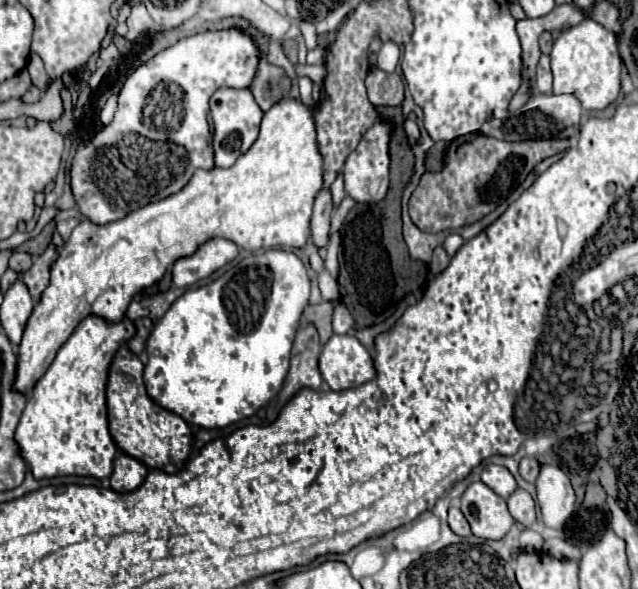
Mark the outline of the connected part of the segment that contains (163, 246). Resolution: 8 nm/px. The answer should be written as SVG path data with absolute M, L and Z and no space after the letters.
M280 98L280 102L274 102L272 108L264 114L258 140L230 168L196 170L192 180L180 192L134 210L122 220L104 226L94 224L88 218L82 220L72 230L68 242L60 248L60 254L50 272L50 286L44 290L42 300L34 306L34 312L24 330L24 338L18 346L16 388L24 394L30 394L34 384L52 364L58 348L70 338L80 320L84 320L88 314L98 314L110 322L122 320L132 296L138 290L158 282L168 266L174 264L174 260L194 254L196 248L210 238L226 238L248 252L260 248L268 250L274 246L304 248L310 236L312 204L322 186L324 160L316 142L314 106L306 106L296 98Z

